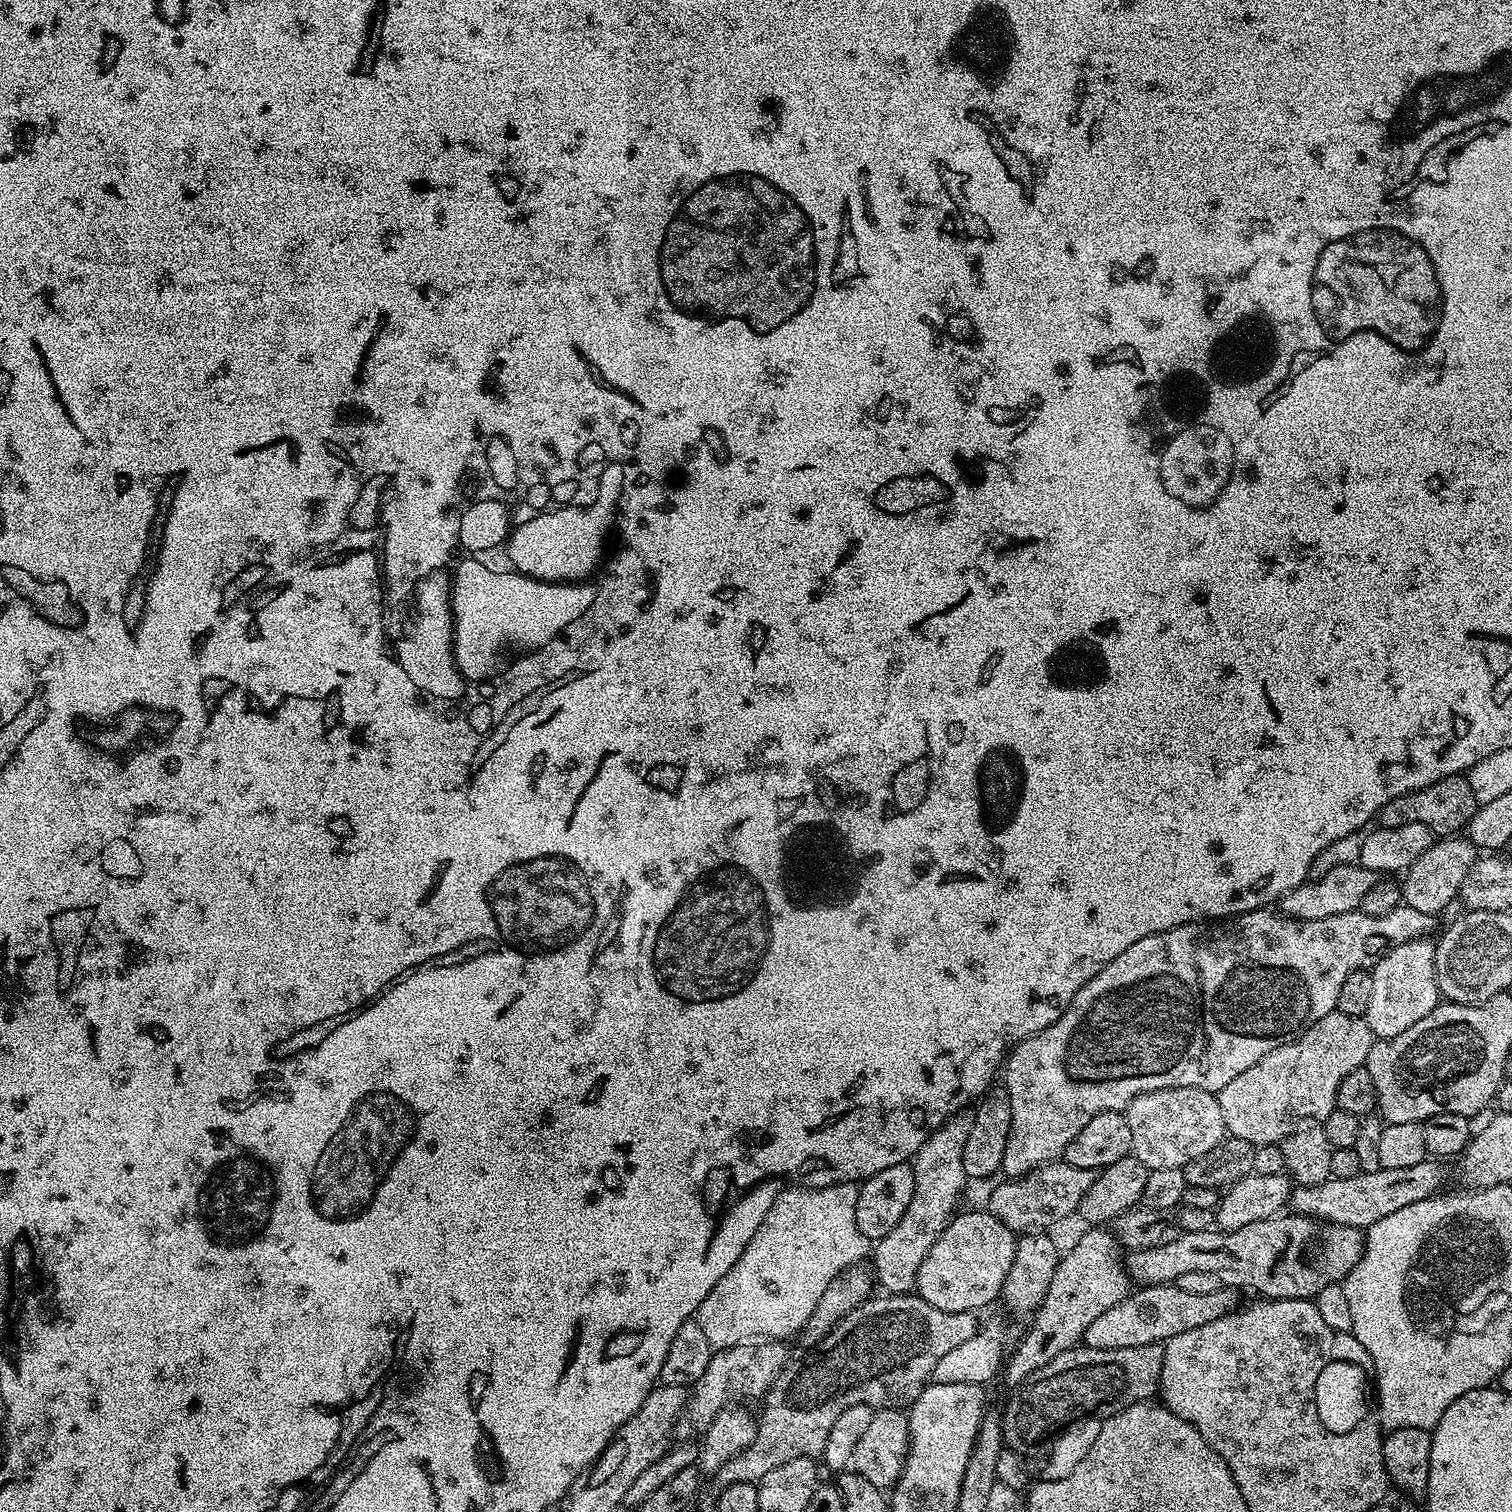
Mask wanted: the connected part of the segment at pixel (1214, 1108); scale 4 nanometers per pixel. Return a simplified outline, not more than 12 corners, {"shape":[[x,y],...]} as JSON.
{"shape":[[1167,1088],[1128,1103],[1131,1155],[1183,1169],[1226,1136],[1213,1093]]}

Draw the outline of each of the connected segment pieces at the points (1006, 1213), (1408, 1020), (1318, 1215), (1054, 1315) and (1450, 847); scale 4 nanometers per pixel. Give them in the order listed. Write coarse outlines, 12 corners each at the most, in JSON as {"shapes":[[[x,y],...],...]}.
{"shapes":[[[1063,1162],[1005,1179],[986,1208],[1017,1234],[1075,1213],[1096,1172]],[[1436,945],[1394,946],[1370,969],[1373,1037],[1410,1030],[1441,1003]],[[1429,1158],[1302,1184],[1290,1208],[1366,1230],[1441,1191]],[[1111,1231],[1065,1251],[1003,1365],[1012,1386],[1077,1347],[1130,1277]],[[1437,839],[1403,873],[1403,903],[1436,916],[1461,894],[1478,850]]]}

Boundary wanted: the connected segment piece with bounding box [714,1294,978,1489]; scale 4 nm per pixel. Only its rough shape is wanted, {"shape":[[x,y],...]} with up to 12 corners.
{"shape":[[876,1294],[785,1367],[715,1487],[819,1457],[849,1406],[911,1406],[975,1312]]}

